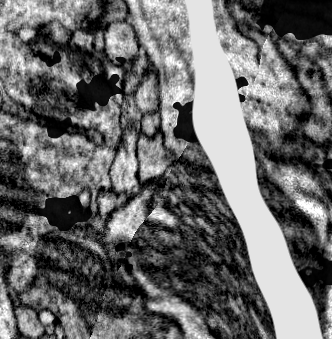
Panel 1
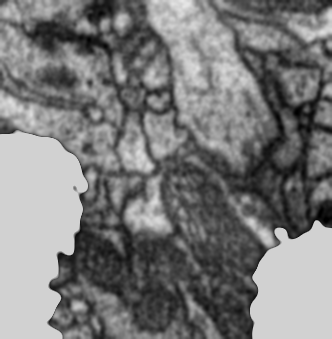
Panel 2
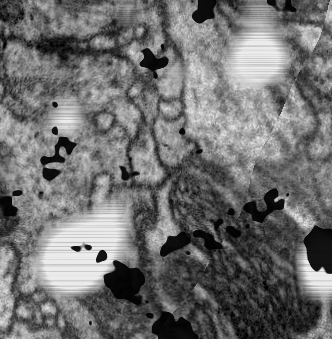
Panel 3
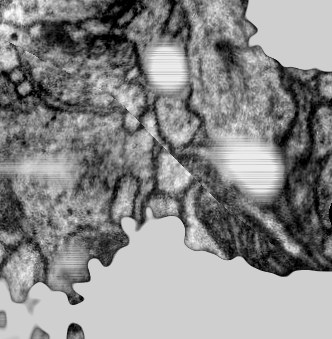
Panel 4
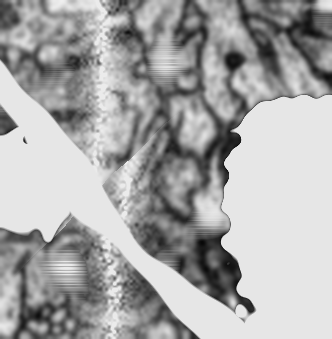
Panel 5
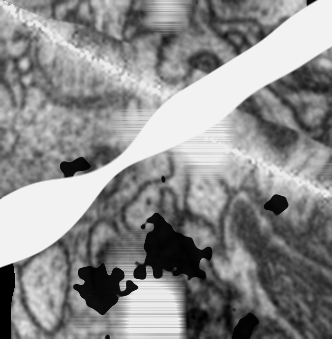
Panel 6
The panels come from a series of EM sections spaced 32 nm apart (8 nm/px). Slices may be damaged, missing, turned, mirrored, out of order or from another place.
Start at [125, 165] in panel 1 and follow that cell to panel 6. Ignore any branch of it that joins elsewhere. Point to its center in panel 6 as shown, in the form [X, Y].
[210, 200]

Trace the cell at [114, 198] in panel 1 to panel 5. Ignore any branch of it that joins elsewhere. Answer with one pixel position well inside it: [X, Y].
[182, 176]

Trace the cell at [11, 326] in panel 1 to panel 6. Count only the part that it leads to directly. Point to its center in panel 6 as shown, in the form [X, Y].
[46, 275]

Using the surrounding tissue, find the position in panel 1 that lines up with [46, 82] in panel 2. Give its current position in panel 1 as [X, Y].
[45, 102]

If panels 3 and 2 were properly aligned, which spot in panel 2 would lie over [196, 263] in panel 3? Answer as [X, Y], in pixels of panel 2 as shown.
[178, 254]

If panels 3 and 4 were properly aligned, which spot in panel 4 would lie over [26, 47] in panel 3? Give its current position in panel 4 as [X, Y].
[17, 26]

